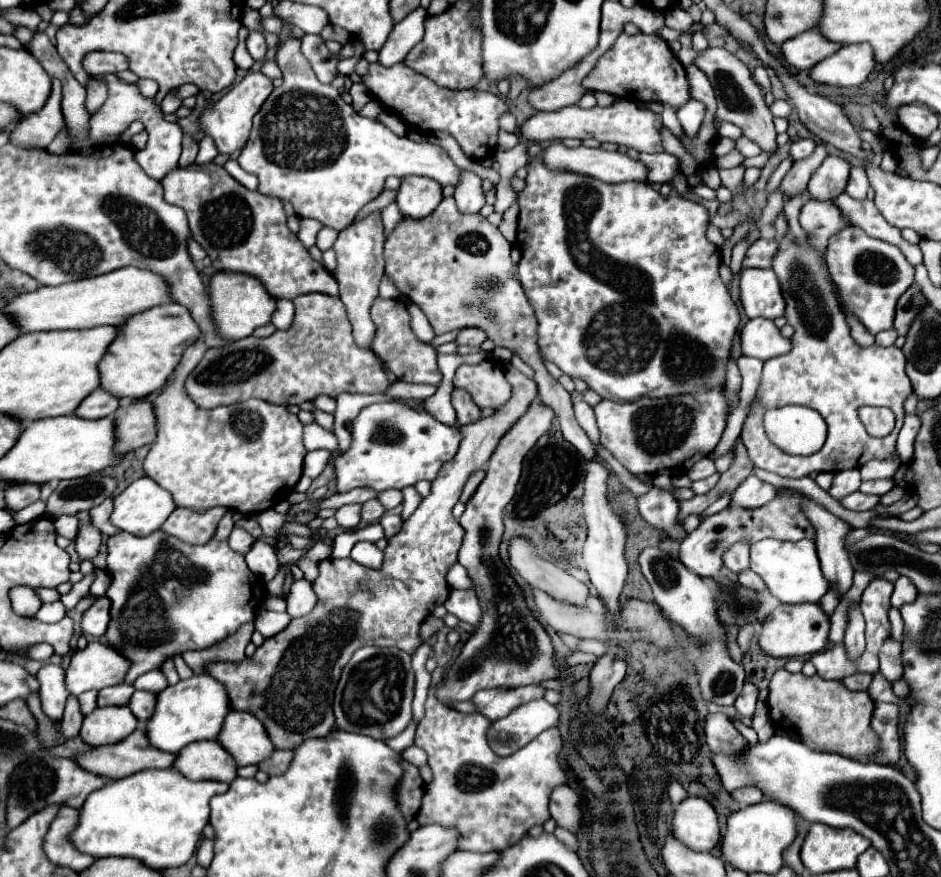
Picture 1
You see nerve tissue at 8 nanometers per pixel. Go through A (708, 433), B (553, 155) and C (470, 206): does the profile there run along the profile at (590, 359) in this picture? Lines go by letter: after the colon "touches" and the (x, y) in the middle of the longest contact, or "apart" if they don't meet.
A: touches (624, 401)
B: touches (588, 174)
C: apart

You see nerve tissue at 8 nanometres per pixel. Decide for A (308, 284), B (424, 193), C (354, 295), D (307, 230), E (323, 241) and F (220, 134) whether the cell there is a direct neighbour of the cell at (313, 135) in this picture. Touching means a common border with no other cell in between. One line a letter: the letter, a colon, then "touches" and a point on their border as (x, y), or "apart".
A: touches (268, 195)
B: touches (424, 176)
C: touches (346, 226)
D: touches (313, 218)
E: touches (332, 228)
F: touches (255, 116)

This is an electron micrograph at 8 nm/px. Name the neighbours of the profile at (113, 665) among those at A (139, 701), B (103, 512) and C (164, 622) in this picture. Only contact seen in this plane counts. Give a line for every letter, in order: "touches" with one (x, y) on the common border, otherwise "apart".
A: apart
B: apart
C: touches (124, 658)

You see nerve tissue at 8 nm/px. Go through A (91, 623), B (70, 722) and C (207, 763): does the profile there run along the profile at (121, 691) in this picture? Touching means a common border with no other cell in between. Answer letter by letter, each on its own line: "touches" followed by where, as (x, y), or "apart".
A: apart
B: apart
C: apart

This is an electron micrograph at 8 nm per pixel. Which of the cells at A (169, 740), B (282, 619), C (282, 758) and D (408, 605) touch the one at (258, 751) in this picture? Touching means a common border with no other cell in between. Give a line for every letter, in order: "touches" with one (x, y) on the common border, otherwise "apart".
A: touches (221, 725)
B: apart
C: touches (266, 758)
D: touches (260, 722)

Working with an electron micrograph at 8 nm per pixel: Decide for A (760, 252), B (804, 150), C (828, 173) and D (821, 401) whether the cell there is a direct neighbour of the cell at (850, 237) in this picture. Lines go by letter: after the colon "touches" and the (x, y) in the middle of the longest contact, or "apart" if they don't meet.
A: apart
B: apart
C: apart
D: touches (826, 266)

